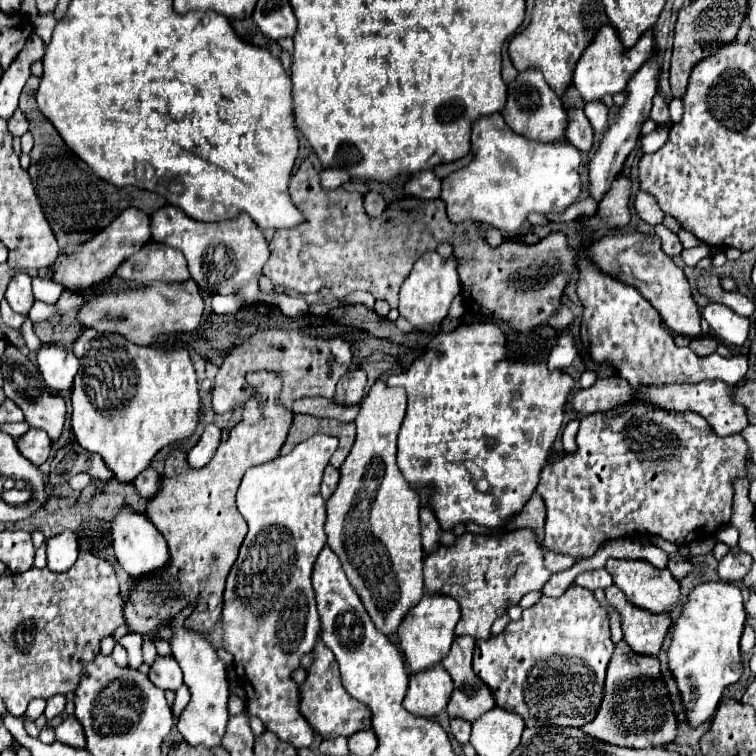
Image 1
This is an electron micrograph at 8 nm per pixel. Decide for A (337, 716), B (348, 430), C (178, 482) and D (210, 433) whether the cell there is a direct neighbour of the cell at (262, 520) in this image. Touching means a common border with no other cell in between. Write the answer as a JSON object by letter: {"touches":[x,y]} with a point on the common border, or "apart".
{"A":{"touches":[302,713]},"B":{"touches":[336,447]},"C":{"touches":[247,527]},"D":"apart"}

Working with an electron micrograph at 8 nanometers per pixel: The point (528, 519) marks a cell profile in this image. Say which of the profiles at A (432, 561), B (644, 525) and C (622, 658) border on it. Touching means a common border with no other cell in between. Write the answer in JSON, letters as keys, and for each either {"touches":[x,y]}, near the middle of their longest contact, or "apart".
{"A":{"touches":[525,528]},"B":{"touches":[544,506]},"C":"apart"}

